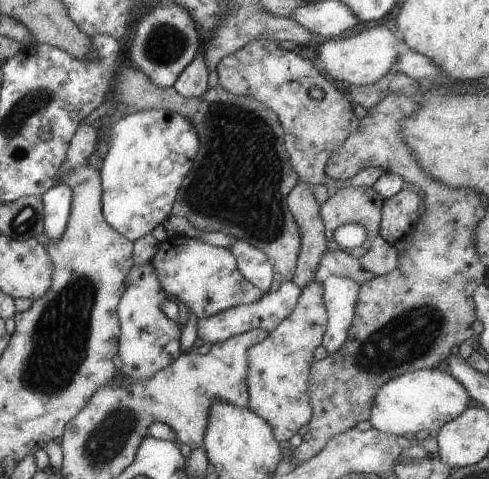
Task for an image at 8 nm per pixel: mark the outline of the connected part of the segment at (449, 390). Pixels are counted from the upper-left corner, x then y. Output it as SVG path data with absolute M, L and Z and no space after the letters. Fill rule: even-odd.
M435 367L404 373L384 384L371 402L369 424L378 432L403 436L423 430L438 432L447 422L463 413L470 396L466 388L448 372Z

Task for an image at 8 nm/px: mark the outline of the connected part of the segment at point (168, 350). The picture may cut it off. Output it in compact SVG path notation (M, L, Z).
M150 259L131 266L125 281L126 291L121 294L117 309L121 324L115 355L117 372L122 378L131 378L135 382L154 377L159 370L165 369L181 356L181 326L167 318L163 311L162 302L166 301L167 294L162 290L154 262L155 259Z

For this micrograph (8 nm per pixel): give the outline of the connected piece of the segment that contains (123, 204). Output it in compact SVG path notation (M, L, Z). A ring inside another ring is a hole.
M157 108L126 114L113 124L108 124L103 135L107 140L107 152L99 172L102 175L102 214L114 230L125 235L133 244L137 238L149 235L173 209L174 199L199 146L198 130L189 118Z

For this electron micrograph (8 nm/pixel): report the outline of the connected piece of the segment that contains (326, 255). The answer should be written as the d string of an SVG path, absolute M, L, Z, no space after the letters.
M326 249L320 259L320 266L326 268L331 275L351 278L361 284L374 278L373 273L362 270L362 264L343 250Z

